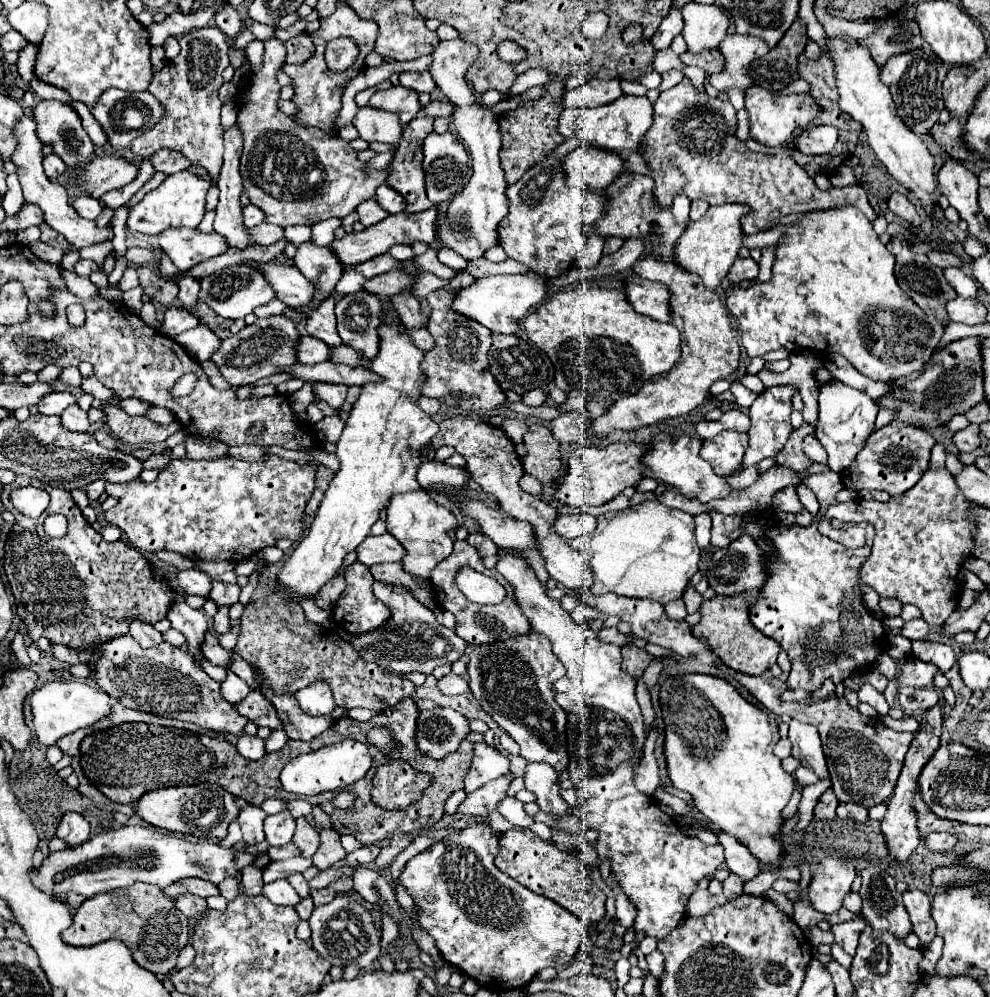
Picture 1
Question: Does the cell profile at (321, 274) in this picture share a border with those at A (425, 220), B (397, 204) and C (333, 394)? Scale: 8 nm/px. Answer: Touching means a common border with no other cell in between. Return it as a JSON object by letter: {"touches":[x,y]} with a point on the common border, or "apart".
{"A":{"touches":[336,257]},"B":"apart","C":"apart"}

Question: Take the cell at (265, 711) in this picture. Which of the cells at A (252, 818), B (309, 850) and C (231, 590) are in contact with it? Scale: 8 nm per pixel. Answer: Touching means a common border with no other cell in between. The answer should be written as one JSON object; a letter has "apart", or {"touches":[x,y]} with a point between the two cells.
{"A":"apart","B":"apart","C":"apart"}

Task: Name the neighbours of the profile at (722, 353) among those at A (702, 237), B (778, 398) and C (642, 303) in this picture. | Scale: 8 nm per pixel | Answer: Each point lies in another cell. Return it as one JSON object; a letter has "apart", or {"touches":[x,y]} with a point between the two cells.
{"A":{"touches":[694,274]},"B":"apart","C":{"touches":[661,283]}}

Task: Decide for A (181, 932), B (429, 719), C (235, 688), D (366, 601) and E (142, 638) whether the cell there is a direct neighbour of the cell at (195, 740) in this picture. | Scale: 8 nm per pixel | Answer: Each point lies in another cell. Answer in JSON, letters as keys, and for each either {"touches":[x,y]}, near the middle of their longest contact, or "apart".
{"A":"apart","B":{"touches":[416,725]},"C":"apart","D":"apart","E":"apart"}

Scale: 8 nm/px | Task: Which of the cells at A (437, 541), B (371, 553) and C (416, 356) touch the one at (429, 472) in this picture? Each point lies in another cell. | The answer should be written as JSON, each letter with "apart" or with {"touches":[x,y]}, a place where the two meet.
{"A":{"touches":[425,489]},"B":"apart","C":{"touches":[417,470]}}

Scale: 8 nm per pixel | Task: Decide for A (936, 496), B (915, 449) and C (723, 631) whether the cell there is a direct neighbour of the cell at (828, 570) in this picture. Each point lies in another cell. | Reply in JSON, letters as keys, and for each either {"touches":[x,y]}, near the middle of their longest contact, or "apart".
{"A":{"touches":[863,563]},"B":{"touches":[843,480]},"C":{"touches":[756,627]}}

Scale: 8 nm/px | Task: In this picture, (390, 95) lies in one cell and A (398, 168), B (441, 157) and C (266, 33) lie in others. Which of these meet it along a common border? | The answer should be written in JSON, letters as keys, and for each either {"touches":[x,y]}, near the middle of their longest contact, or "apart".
{"A":{"touches":[411,120]},"B":"apart","C":"apart"}

